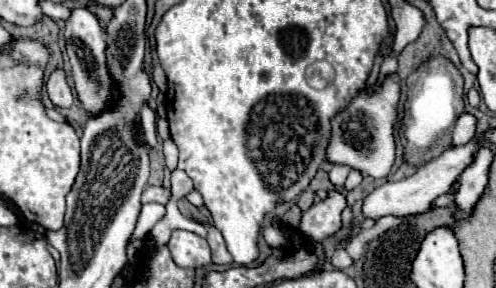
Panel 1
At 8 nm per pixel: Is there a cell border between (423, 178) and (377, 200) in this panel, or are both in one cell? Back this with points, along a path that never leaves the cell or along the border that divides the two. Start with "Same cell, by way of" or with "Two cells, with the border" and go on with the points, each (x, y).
Same cell, by way of (383, 204)

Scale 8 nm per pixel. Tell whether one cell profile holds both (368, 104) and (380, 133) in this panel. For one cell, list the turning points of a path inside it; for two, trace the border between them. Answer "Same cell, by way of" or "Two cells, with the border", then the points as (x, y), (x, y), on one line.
Same cell, by way of (380, 117)

